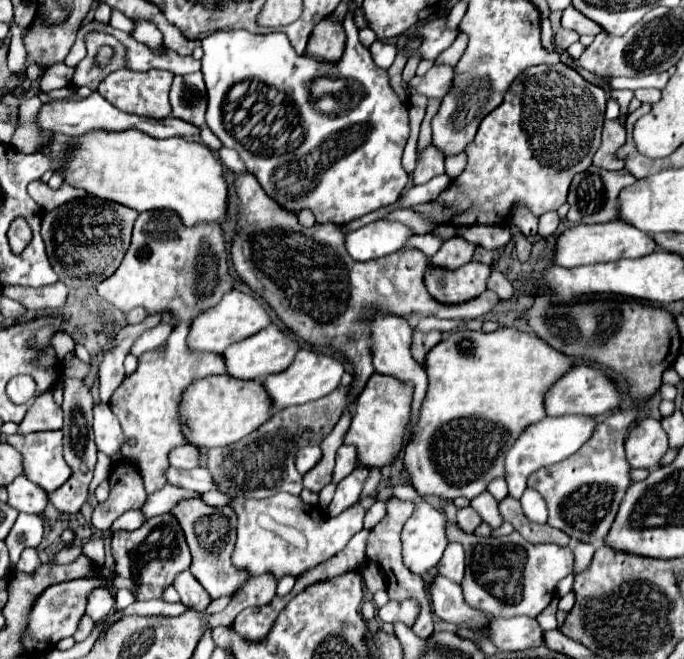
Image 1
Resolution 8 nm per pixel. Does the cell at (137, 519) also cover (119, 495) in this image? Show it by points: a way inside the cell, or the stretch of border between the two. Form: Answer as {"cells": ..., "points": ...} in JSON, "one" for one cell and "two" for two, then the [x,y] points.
{"cells":"two","points":[[110,530],[110,527],[124,513],[127,513],[131,510],[140,510]]}

